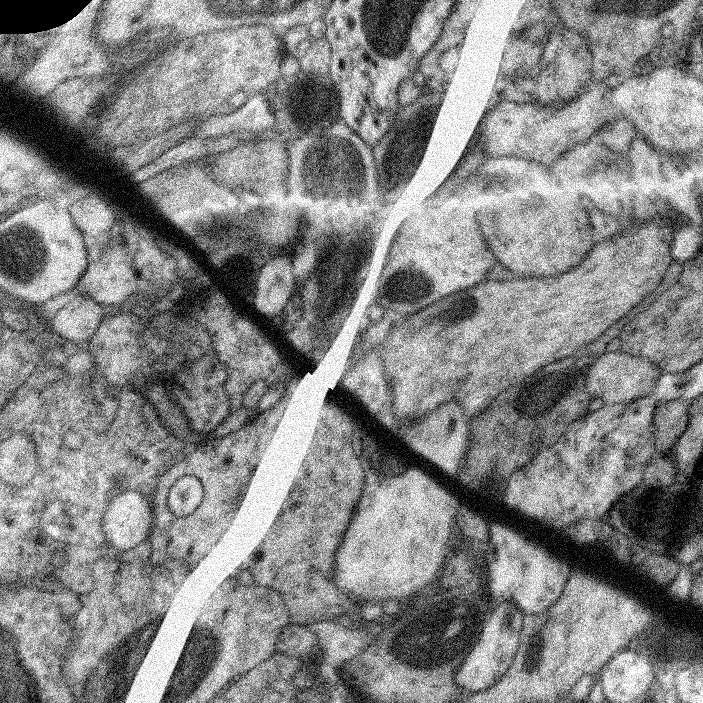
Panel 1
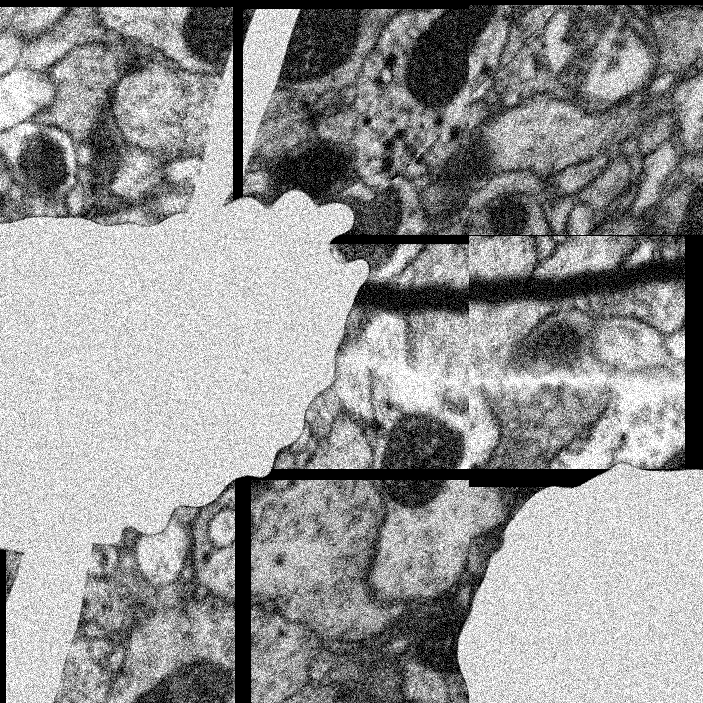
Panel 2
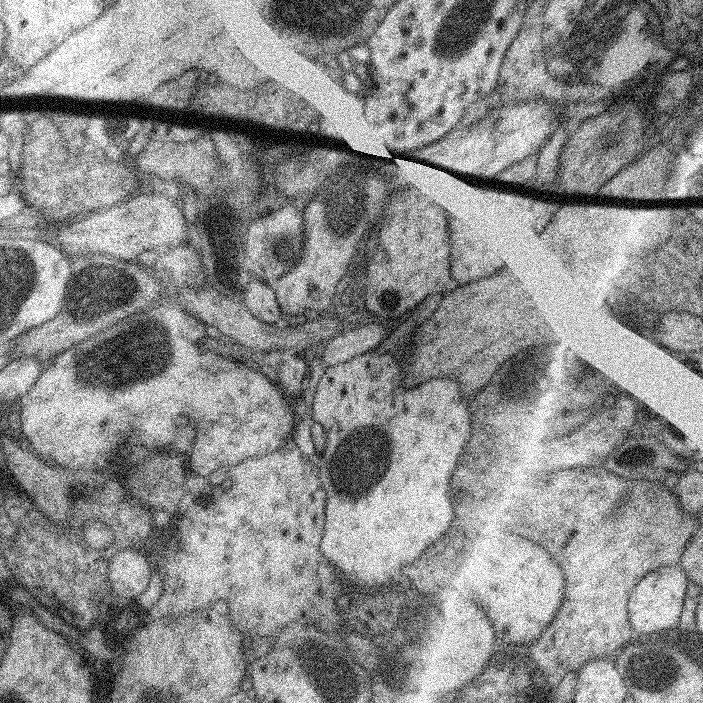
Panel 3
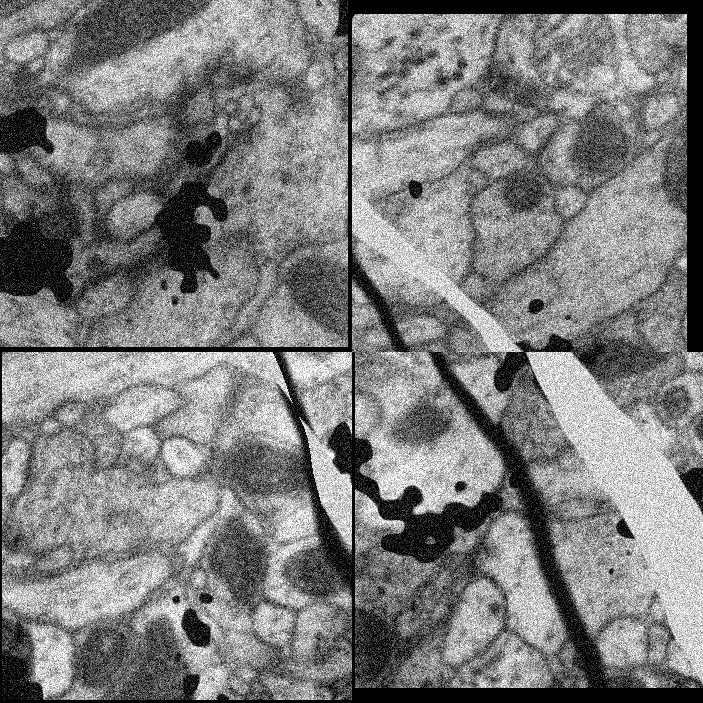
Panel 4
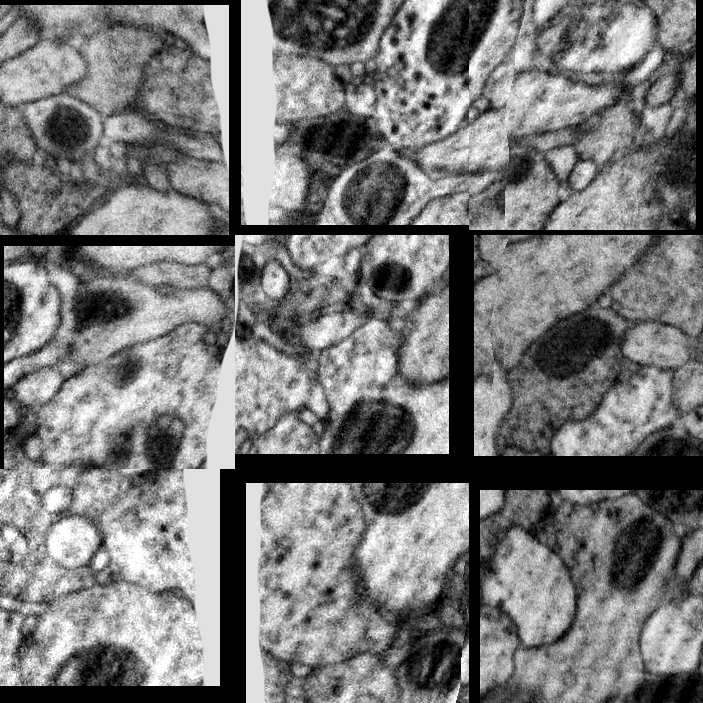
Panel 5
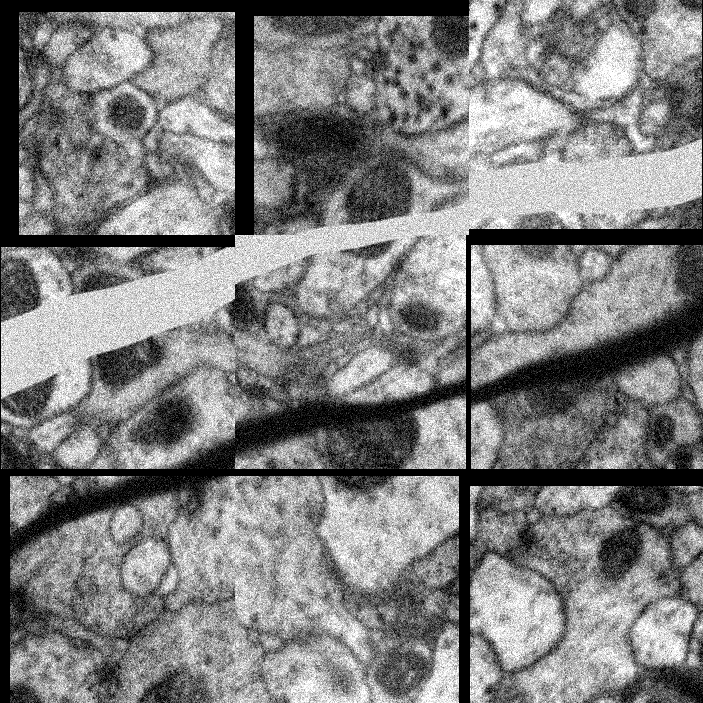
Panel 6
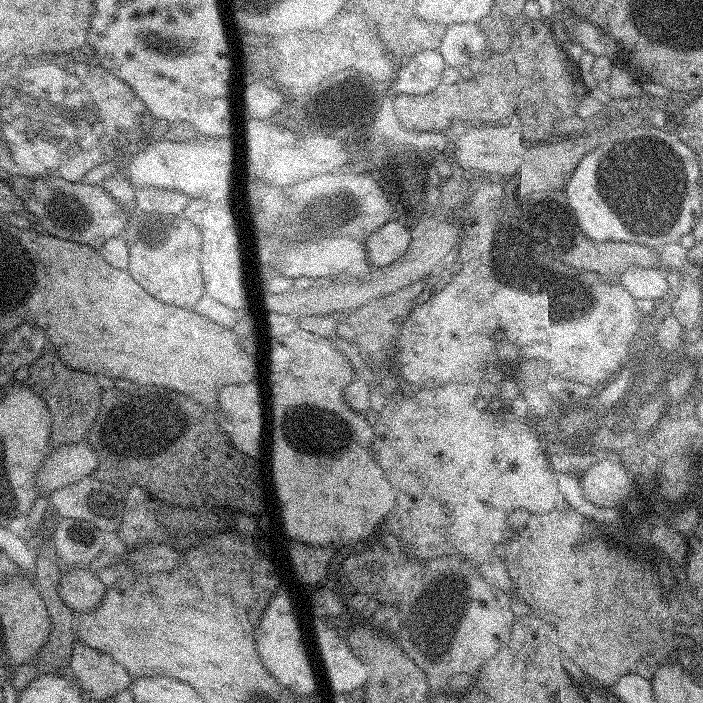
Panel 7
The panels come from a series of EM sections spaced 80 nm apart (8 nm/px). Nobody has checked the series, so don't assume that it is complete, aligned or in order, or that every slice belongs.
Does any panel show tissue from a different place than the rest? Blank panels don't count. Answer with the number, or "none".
none

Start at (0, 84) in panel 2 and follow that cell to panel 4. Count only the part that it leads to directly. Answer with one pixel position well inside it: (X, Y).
(144, 406)

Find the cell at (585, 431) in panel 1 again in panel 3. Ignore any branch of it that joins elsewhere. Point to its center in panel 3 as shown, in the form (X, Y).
(588, 449)

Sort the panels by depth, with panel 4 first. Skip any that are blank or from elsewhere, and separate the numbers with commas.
4, 7, 3, 6, 5, 2, 1

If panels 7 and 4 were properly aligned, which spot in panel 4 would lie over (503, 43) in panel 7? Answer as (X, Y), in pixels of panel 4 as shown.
(92, 470)

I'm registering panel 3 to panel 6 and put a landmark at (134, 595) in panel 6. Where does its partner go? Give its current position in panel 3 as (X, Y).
(116, 599)

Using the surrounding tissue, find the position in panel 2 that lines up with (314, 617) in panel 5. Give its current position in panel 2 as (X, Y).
(344, 591)

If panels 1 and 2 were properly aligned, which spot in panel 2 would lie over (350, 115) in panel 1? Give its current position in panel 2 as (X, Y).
(372, 175)

